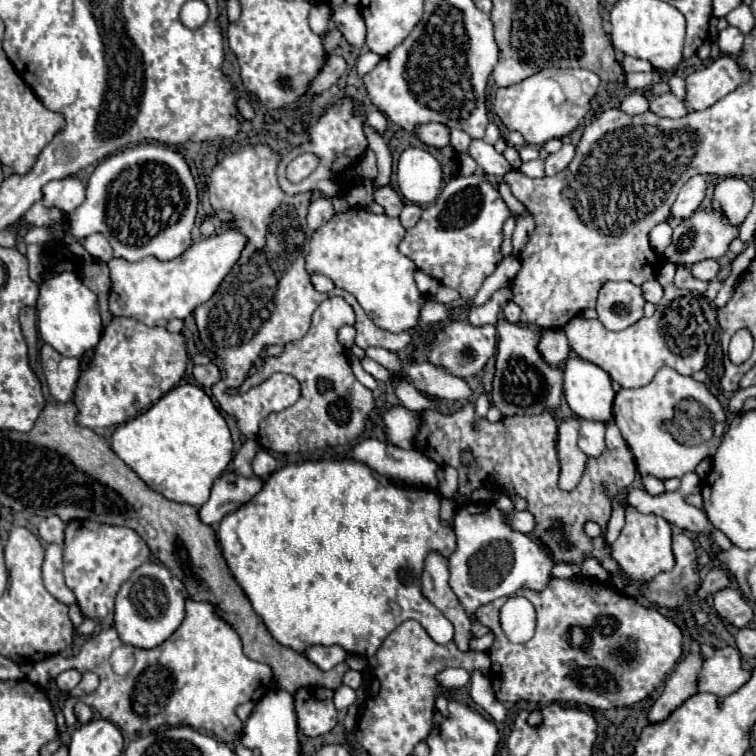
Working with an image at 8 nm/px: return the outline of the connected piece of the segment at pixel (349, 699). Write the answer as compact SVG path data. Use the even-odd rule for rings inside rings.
M342 685L334 691L334 705L336 705L338 711L346 711L354 701L356 701L356 691L354 689Z

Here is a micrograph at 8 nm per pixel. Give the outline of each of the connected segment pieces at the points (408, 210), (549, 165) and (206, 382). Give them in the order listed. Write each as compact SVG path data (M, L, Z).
M408 203L408 205L404 205L404 209L402 209L402 213L400 213L400 223L402 223L406 229L410 229L412 225L416 225L416 221L420 219L420 215L422 215L422 207L418 207L418 205L414 205L414 203Z
M566 143L558 153L548 155L546 157L546 175L556 175L562 169L566 169L574 155L576 155L576 145L572 145L572 143Z
M208 363L208 365L196 365L192 371L194 379L198 383L202 383L206 389L210 389L212 385L216 385L222 379L222 371L216 363Z

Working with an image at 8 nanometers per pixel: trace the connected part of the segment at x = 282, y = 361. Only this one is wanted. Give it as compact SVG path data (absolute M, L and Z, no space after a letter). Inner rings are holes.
M328 297L314 311L312 325L310 325L308 333L300 341L292 341L292 343L284 345L284 351L278 357L266 359L264 367L260 369L260 373L256 373L256 375L252 375L252 377L248 377L244 381L246 385L258 385L266 377L270 377L272 373L288 373L288 375L296 377L298 383L300 383L300 387L302 387L300 399L292 407L288 407L288 409L284 409L280 413L272 413L272 415L268 415L260 423L257 441L266 451L276 451L276 453L286 453L286 455L288 453L308 453L308 451L316 451L316 449L324 449L324 447L344 445L344 443L348 443L352 439L358 439L364 433L364 429L366 429L366 417L376 407L376 401L374 401L372 391L366 389L354 377L354 373L350 369L350 363L346 359L346 351L344 351L344 347L336 339L336 331L344 323L354 323L354 311L352 311L352 307L342 297Z

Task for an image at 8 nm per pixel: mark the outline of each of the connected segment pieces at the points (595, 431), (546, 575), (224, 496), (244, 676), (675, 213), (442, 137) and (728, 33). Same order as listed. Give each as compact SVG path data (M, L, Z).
M582 421L580 427L580 441L578 447L588 455L588 457L600 457L606 449L604 443L604 423L598 421Z
M468 503L454 517L456 551L448 557L450 587L468 615L496 597L510 597L522 587L542 591L550 581L552 559L526 533L514 531L492 503Z
M226 473L218 477L212 485L210 499L200 507L200 519L206 525L216 525L222 521L222 517L240 505L248 503L262 487L262 481L238 477L234 473Z
M188 599L186 617L176 633L154 649L134 649L136 663L126 675L116 675L110 667L108 659L116 647L120 647L116 629L100 631L84 643L76 657L64 659L54 655L36 663L28 673L28 681L44 687L60 671L92 671L100 677L100 685L94 693L86 695L86 705L122 731L148 733L158 727L188 725L196 731L216 735L224 743L234 743L242 733L244 723L238 719L236 707L248 701L256 703L274 687L270 665L248 659L238 633L206 601Z
M694 175L686 181L686 185L680 189L672 209L670 209L670 217L672 219L688 219L692 217L692 213L700 207L700 203L704 201L706 195L706 181L702 175Z
M424 123L424 125L416 125L416 129L410 131L412 137L420 139L422 143L430 145L430 147L444 147L450 143L448 137L448 127L440 125L440 123Z
M726 27L724 31L720 31L716 43L724 55L738 55L742 51L744 33L736 27Z

